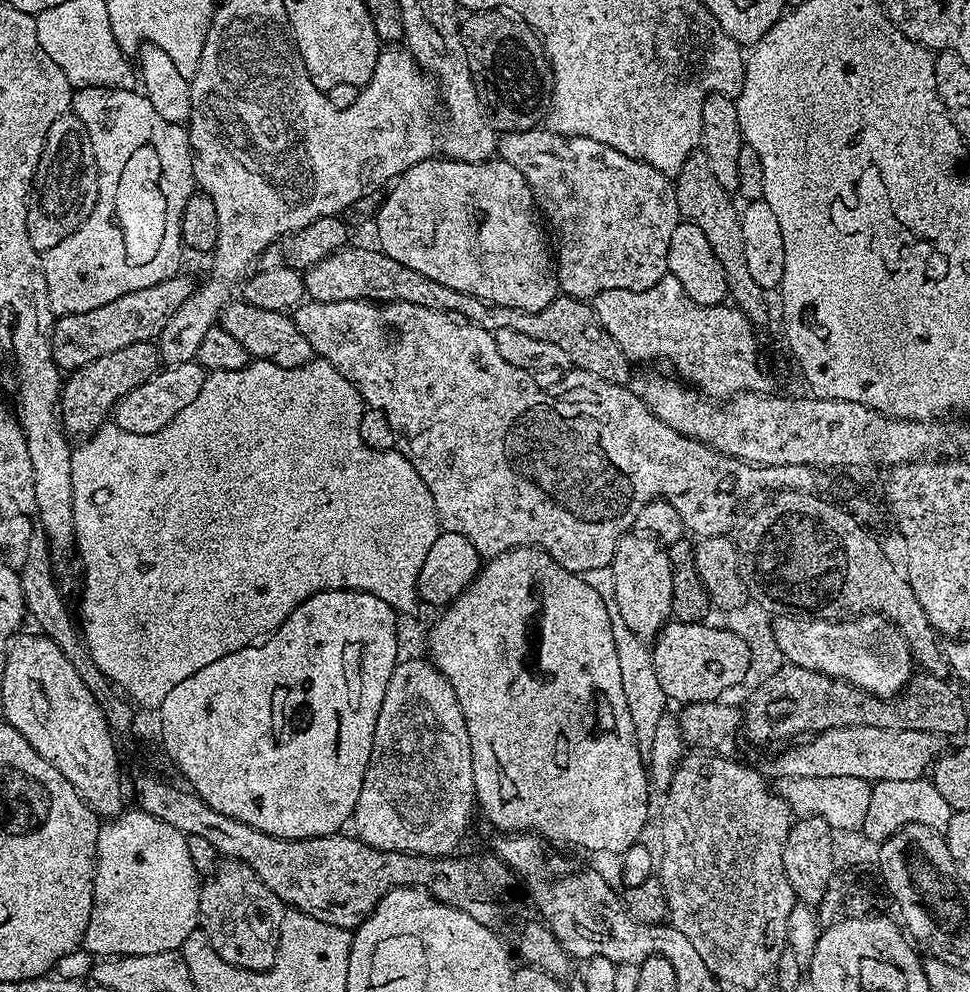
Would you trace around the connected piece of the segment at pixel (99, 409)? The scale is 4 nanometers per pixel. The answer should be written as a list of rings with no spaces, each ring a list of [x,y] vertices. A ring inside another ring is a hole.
[[[153,341],[134,342],[134,346],[122,346],[122,350],[114,350],[114,354],[106,354],[102,358],[94,358],[94,362],[86,362],[86,366],[75,369],[72,376],[63,381],[60,389],[58,415],[61,425],[69,437],[87,438],[93,436],[98,429],[105,427],[107,418],[115,409],[116,403],[130,390],[142,386],[155,372],[159,372],[159,347]]]

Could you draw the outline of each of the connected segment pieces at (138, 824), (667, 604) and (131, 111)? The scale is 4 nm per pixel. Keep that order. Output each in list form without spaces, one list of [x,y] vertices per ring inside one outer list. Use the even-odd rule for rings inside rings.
[[[126,810],[118,816],[105,819],[101,823],[98,830],[98,842],[96,843],[96,870],[92,878],[92,909],[90,910],[88,925],[84,931],[83,951],[93,952],[96,958],[111,958],[114,956],[133,956],[134,954],[173,952],[184,945],[189,934],[197,931],[198,928],[200,919],[198,898],[202,883],[201,877],[199,875],[196,877],[196,864],[192,861],[192,852],[188,849],[187,843],[189,844],[189,841],[184,833],[174,830],[174,826],[139,810]]]
[[[643,534],[631,535],[621,535],[613,550],[611,603],[615,615],[620,615],[633,637],[652,638],[672,616],[672,563],[667,551],[655,540]]]
[[[77,88],[72,93],[71,111],[79,118],[88,136],[88,145],[92,148],[92,157],[96,163],[96,204],[92,212],[58,246],[43,249],[40,265],[46,278],[48,291],[48,305],[53,317],[73,316],[79,312],[98,310],[98,306],[106,306],[106,302],[114,302],[122,298],[122,294],[130,294],[138,290],[146,290],[146,286],[154,286],[158,282],[168,280],[181,271],[180,252],[180,223],[182,210],[186,210],[186,202],[194,194],[194,181],[192,178],[192,148],[188,144],[188,129],[185,125],[166,122],[158,110],[148,101],[143,91],[131,88]],[[126,170],[138,170],[134,178],[148,178],[154,182],[160,194],[160,238],[156,252],[144,260],[134,262],[128,256],[126,248],[126,230],[118,214],[118,188],[120,180]]]

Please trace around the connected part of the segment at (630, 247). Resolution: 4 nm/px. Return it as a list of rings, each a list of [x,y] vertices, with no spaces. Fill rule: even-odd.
[[[537,126],[521,132],[503,133],[498,140],[498,156],[499,159],[508,162],[510,166],[514,166],[514,170],[518,170],[518,174],[522,174],[522,178],[526,178],[532,191],[532,199],[536,201],[539,215],[546,221],[546,228],[550,233],[550,244],[554,249],[554,267],[559,291],[565,296],[571,296],[573,300],[588,302],[602,290],[634,290],[637,292],[654,286],[668,271],[670,234],[674,234],[677,224],[682,220],[676,201],[676,190],[669,173],[654,170],[654,166],[630,158],[619,152],[614,146],[606,146],[606,142],[594,142],[594,138],[582,138],[581,136],[564,136],[551,127],[548,127],[549,129],[544,127]]]

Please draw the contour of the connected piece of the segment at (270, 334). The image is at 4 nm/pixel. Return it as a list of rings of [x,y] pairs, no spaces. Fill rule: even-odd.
[[[233,298],[221,309],[218,324],[242,344],[249,357],[269,360],[283,368],[300,368],[313,359],[310,342],[298,330],[295,319],[283,311],[250,306],[242,298]]]

